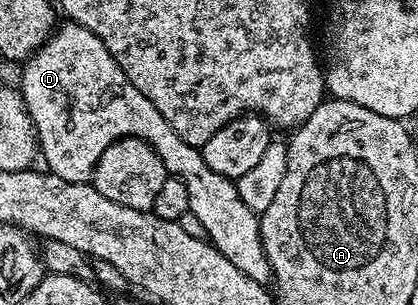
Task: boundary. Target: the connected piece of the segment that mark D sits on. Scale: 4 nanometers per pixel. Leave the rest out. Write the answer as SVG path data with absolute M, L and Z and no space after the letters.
M67 20L56 25L55 33L36 54L22 63L23 79L17 82L23 102L31 119L35 121L35 133L39 135L42 161L50 173L70 182L90 182L101 152L122 138L140 138L155 149L165 164L168 175L182 180L189 188L191 214L201 220L207 233L206 241L233 264L249 280L264 284L272 281L271 265L265 256L265 248L259 231L259 214L250 210L238 196L236 183L230 178L213 172L203 159L198 146L190 146L153 108L149 100L125 76L125 72L113 60L109 48L81 24Z

